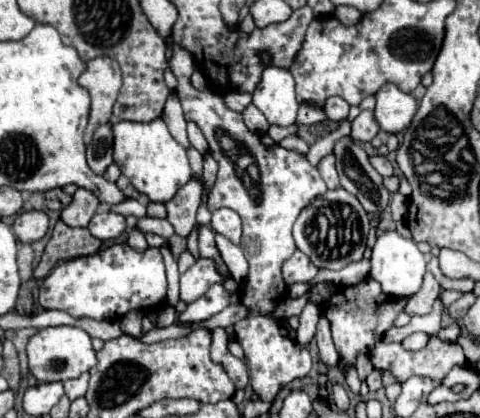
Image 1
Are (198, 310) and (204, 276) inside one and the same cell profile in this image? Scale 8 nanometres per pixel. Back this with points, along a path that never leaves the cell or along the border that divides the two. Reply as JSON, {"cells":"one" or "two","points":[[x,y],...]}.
{"cells":"two","points":[[188,304],[204,296],[209,290],[209,288],[215,284],[221,284],[232,295],[237,293]]}

